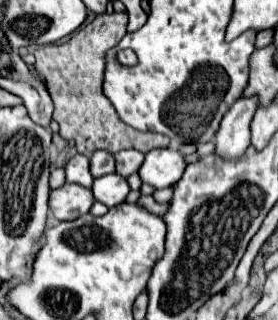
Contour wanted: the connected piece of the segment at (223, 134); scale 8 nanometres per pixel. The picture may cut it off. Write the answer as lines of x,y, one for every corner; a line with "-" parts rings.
237,99
223,115
219,131
215,135
215,155
221,159
237,159
249,147
249,123
257,109
257,101

